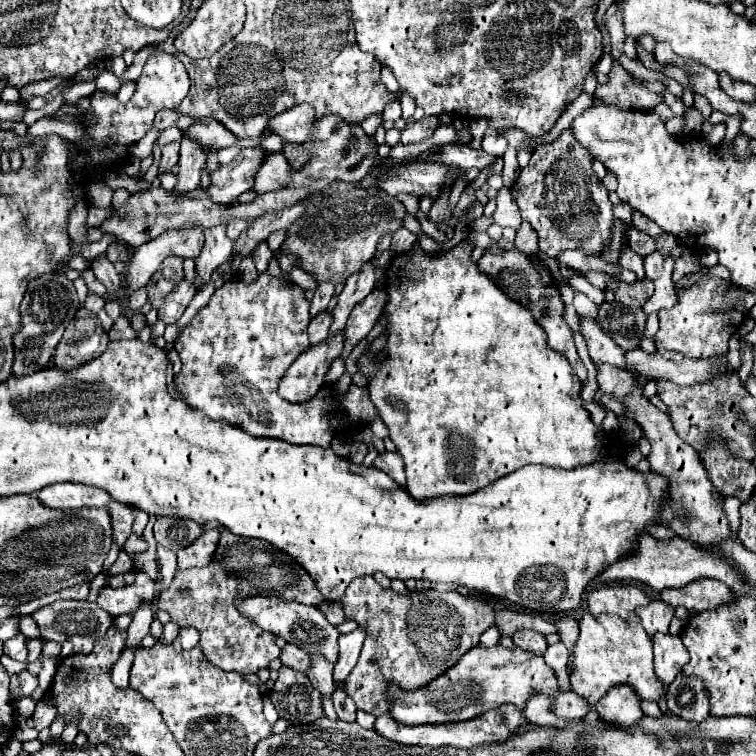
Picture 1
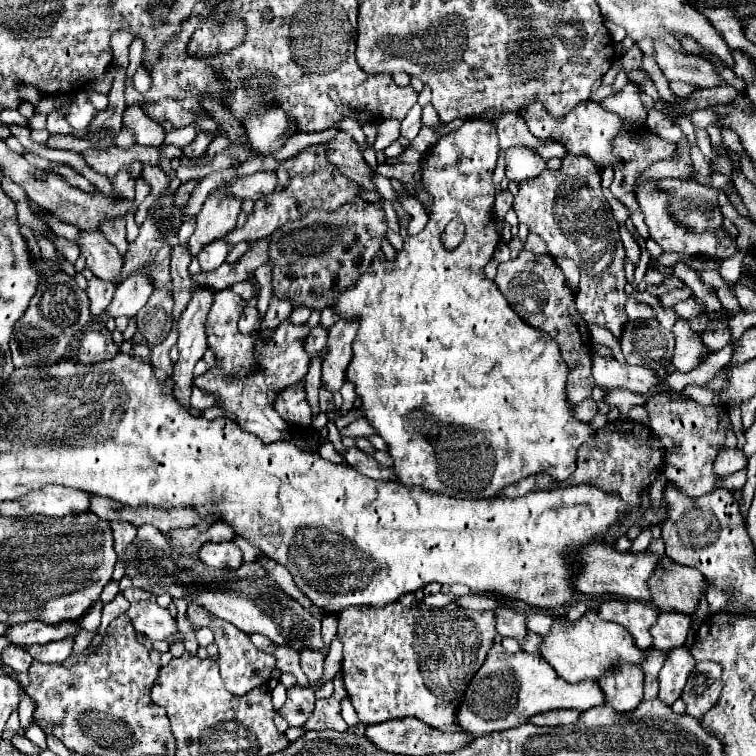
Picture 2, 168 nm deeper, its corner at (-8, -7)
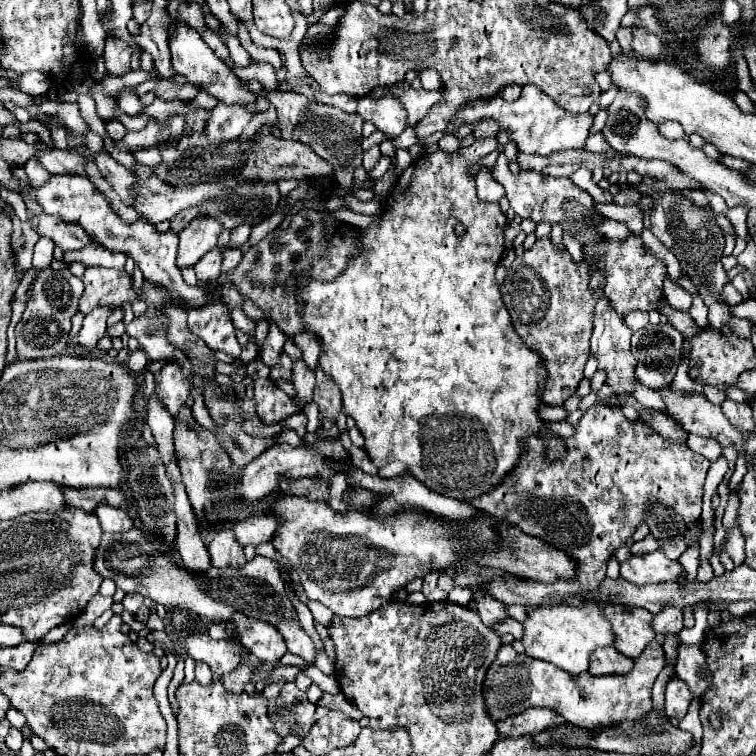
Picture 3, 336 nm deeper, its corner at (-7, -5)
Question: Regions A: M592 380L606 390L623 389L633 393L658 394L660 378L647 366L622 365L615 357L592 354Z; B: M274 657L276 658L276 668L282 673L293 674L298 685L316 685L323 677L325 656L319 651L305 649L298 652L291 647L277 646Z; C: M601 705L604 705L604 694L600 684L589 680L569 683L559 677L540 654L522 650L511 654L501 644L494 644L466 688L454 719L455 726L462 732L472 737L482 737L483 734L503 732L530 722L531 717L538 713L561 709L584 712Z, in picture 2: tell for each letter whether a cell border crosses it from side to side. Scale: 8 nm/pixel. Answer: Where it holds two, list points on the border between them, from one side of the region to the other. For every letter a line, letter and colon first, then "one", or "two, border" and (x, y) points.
A: one
B: two, border (300, 652), (300, 667), (309, 685)
C: one

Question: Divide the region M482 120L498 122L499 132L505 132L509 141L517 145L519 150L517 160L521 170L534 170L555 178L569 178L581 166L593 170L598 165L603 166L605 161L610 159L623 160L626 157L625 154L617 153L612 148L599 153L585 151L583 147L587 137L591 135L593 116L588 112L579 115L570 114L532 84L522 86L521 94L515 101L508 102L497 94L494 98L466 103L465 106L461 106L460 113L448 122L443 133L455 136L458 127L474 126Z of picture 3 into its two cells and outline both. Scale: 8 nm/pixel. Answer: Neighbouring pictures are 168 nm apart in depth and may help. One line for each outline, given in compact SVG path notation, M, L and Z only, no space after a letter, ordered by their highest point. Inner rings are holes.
M532 84L522 86L521 94L515 101L508 102L497 94L494 98L478 99L477 102L466 103L461 106L460 113L448 122L443 129L444 135L456 135L458 127L475 125L482 120L498 122L499 132L505 132L509 141L515 143L519 152L548 156L557 151L580 150L590 133L593 116L583 113L570 114L569 111L558 107L553 99Z
M609 148L605 152L589 152L584 149L557 151L548 156L540 156L518 152L517 160L521 170L534 170L539 174L555 178L571 177L574 171L581 166L593 170L595 167L603 166L610 159L623 160L625 154L617 153Z

